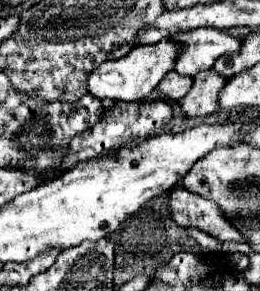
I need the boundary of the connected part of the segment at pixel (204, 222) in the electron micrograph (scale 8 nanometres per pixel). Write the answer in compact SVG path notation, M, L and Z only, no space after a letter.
M178 187L170 201L168 201L168 209L172 219L180 225L194 225L194 229L206 229L206 233L210 233L212 237L216 237L218 241L242 241L242 235L236 231L236 227L232 227L222 211L218 209L218 205L214 201L208 201L204 197L198 197L190 191L186 191L184 187Z

